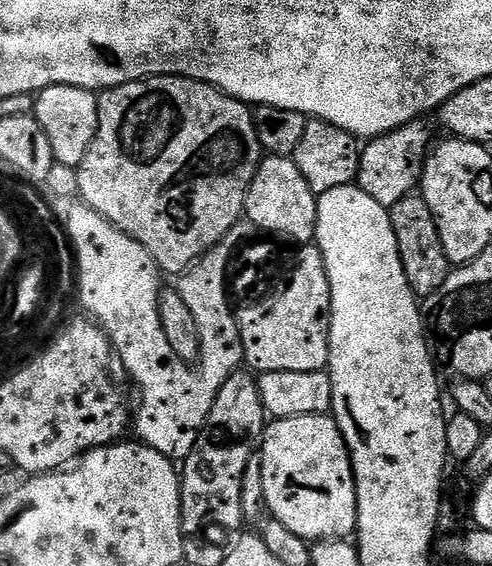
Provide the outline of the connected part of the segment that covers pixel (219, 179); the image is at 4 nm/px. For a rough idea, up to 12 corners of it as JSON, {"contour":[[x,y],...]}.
{"contour":[[187,76],[98,96],[81,203],[163,273],[243,219],[253,111]]}

